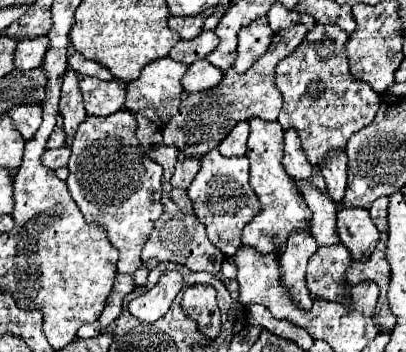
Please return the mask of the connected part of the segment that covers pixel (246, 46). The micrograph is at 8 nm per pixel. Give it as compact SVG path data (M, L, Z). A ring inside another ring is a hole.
M256 18L250 22L250 26L244 26L238 32L238 50L236 50L236 62L234 68L238 72L246 72L270 46L272 42L272 28L268 24L268 18Z

